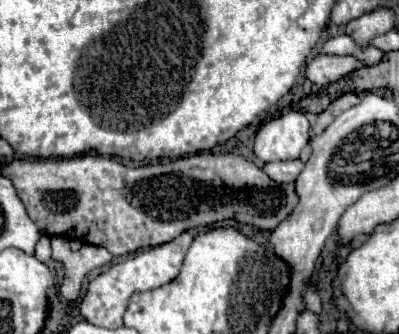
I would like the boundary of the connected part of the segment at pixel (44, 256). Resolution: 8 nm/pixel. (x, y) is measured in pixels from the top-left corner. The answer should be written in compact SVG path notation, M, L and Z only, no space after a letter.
M42 236L36 244L36 258L40 262L48 262L52 258L52 248L50 248L50 238L48 236Z

